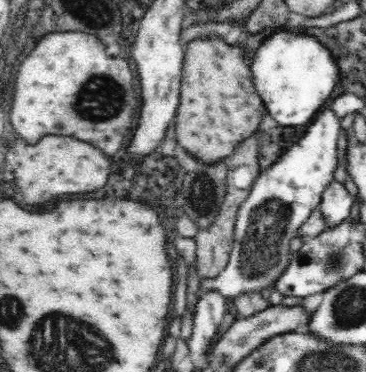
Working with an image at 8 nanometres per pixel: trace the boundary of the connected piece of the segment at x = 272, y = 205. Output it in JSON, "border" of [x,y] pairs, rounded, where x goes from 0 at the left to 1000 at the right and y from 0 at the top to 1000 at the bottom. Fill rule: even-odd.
{"border":[[[896,290],[880,296],[842,336],[831,363],[765,419],[765,430],[691,484],[672,538],[645,570],[639,659],[623,712],[590,747],[546,758],[544,793],[585,782],[615,806],[637,809],[661,790],[713,790],[730,774],[751,774],[765,742],[792,715],[795,648],[814,634],[814,618],[852,567],[872,559],[880,519],[915,484],[934,341],[918,304]]]}

